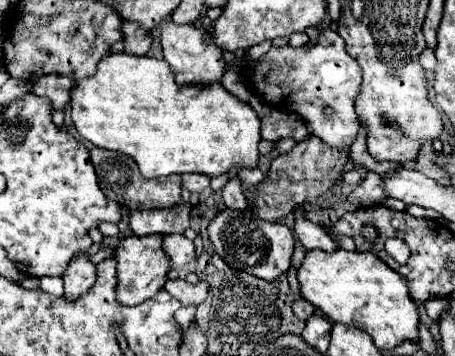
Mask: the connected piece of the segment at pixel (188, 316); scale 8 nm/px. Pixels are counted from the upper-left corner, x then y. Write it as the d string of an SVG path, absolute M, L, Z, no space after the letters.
M181 307L175 311L175 321L181 323L181 329L187 329L193 317L195 317L195 307Z

